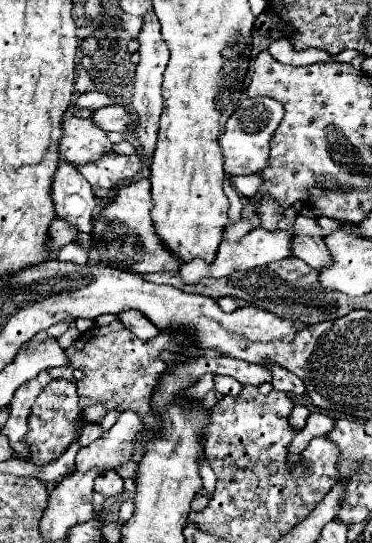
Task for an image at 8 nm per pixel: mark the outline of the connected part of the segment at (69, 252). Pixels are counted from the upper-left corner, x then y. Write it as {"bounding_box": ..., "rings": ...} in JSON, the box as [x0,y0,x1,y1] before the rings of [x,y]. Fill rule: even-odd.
{"bounding_box":[56,241,90,263],"rings":[[[72,241],[72,243],[64,245],[56,255],[56,259],[70,261],[70,263],[88,263],[88,257],[90,257],[88,249],[84,249],[84,245],[78,243],[78,241]]]}

